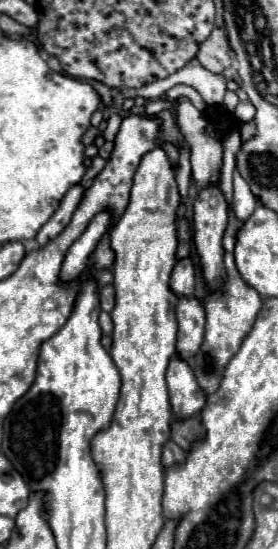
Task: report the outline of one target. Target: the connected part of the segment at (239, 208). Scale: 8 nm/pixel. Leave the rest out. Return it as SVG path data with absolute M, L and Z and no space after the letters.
M235 171L233 175L233 213L239 221L245 221L257 207L255 195L249 191L245 179Z

